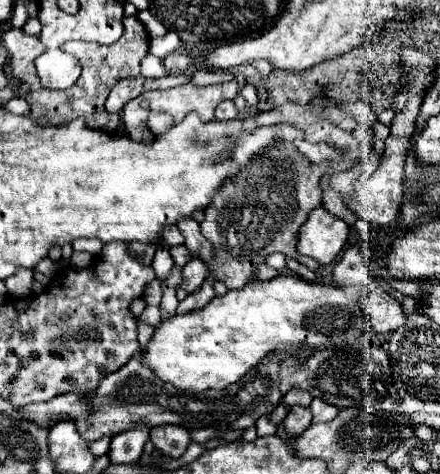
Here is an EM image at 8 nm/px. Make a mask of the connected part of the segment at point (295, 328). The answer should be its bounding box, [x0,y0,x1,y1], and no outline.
[141,275,369,393]

